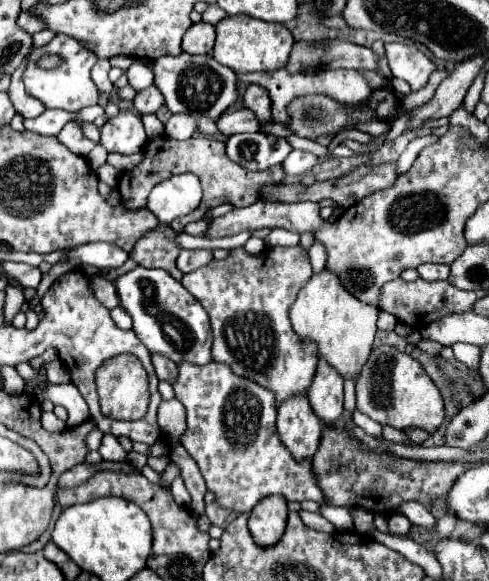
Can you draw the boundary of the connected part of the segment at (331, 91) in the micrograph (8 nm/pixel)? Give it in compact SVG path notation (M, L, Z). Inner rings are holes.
M275 70L275 72L239 74L237 78L239 82L261 84L269 90L273 100L273 120L281 124L287 124L287 104L291 104L291 100L305 94L331 96L335 102L341 102L345 108L355 108L355 104L363 104L363 100L367 100L369 96L369 86L357 70L321 70L321 72L307 72L307 74L289 74L287 70Z

